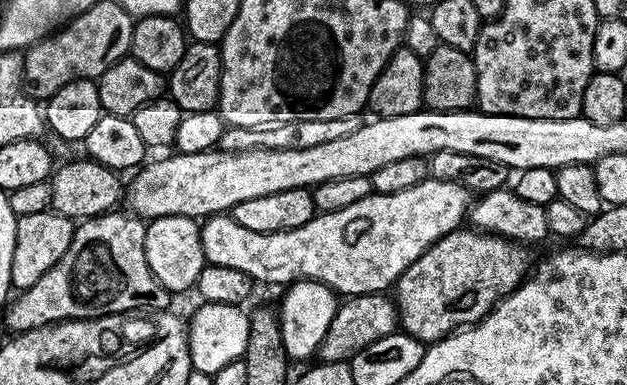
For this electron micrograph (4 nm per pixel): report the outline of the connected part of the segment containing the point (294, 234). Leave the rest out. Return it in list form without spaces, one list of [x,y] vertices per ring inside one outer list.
[[[427,178],[412,190],[400,190],[400,194],[371,194],[343,209],[334,212],[319,211],[304,226],[283,232],[257,232],[248,230],[236,222],[233,214],[207,216],[201,221],[202,245],[207,264],[228,266],[232,270],[244,270],[251,280],[262,284],[289,286],[299,280],[315,280],[331,292],[343,297],[363,296],[373,292],[385,293],[397,285],[398,279],[424,254],[426,249],[449,232],[463,227],[472,207],[472,193],[456,182],[444,182]]]

